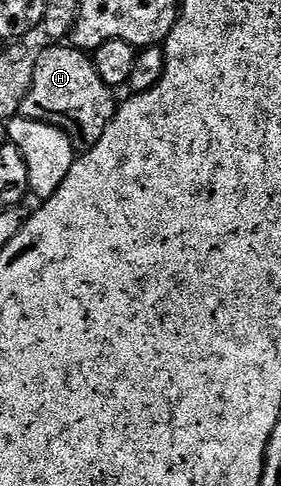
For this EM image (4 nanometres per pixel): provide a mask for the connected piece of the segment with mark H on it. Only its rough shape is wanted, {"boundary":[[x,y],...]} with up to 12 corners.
{"boundary":[[74,44],[37,51],[21,115],[89,148],[114,119],[111,86]]}

